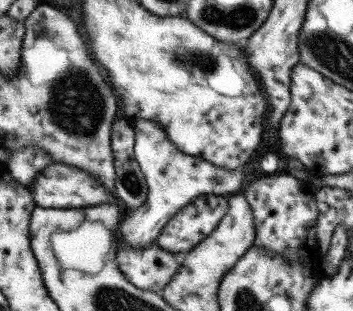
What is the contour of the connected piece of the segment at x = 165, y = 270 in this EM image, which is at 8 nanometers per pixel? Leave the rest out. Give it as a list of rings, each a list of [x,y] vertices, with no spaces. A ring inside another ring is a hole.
[[[120,225],[114,226],[113,229],[117,234],[116,262],[120,270],[132,284],[142,290],[162,293],[180,271],[179,255],[163,250],[157,243],[144,247],[144,250],[138,250],[134,245],[126,245]]]

